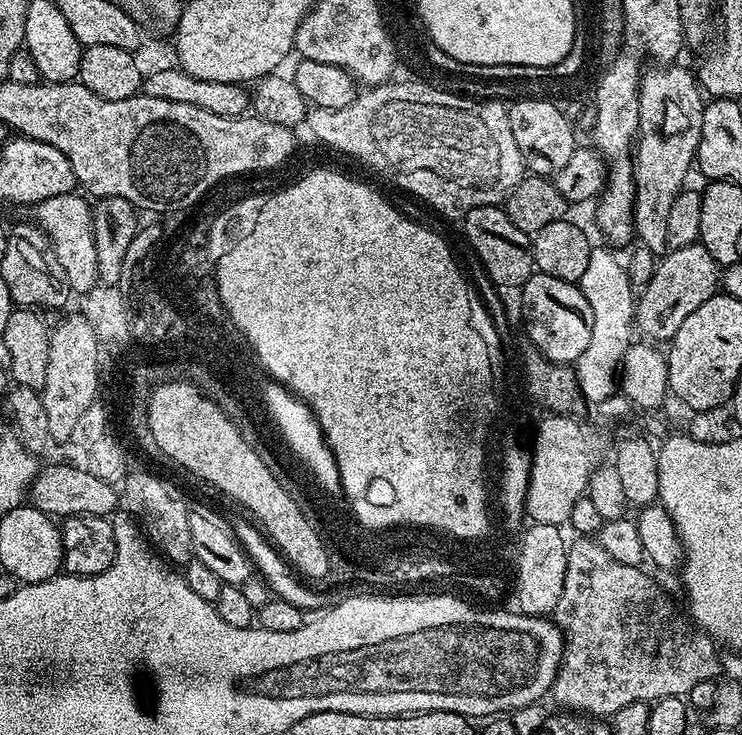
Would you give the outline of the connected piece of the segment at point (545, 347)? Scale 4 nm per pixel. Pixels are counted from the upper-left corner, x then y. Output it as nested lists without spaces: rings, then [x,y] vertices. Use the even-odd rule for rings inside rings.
[[[536,272],[522,287],[524,293],[524,320],[528,323],[531,347],[555,364],[575,365],[590,343],[594,325],[590,303],[582,290],[562,278],[550,278],[550,274]]]

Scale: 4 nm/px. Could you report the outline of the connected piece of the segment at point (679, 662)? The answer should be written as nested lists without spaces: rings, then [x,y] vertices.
[[[576,538],[576,541],[573,539],[569,543],[566,558],[566,582],[562,586],[562,598],[558,598],[558,606],[554,613],[554,623],[563,637],[563,651],[560,654],[560,669],[550,689],[550,697],[552,696],[553,702],[560,707],[560,710],[587,710],[600,718],[612,718],[618,710],[631,703],[655,702],[667,696],[687,697],[688,692],[694,690],[694,686],[698,686],[698,682],[716,680],[719,677],[720,656],[716,653],[717,645],[711,637],[697,631],[691,619],[683,611],[680,613],[676,609],[675,602],[643,570],[644,568],[640,566],[616,562],[600,544],[599,539]]]

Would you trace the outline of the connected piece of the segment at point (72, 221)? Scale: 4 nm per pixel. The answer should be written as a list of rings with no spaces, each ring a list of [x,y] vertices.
[[[69,194],[46,198],[35,205],[35,223],[48,236],[62,270],[66,270],[68,283],[73,293],[87,294],[97,287],[99,281],[100,253],[96,247],[96,236],[93,232],[93,209],[83,200],[83,195]]]

